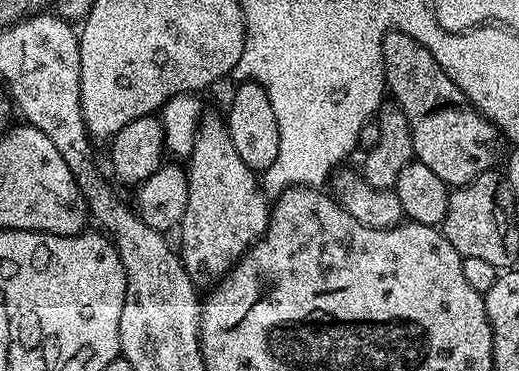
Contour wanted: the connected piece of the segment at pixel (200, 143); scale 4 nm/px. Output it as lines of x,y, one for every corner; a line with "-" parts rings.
210,111
203,114
188,164
188,198
186,215
178,230
178,252
193,283
197,287
212,287
264,236
270,201
257,174
242,163
242,155
238,155
234,139
230,139
227,120
221,114
220,117

